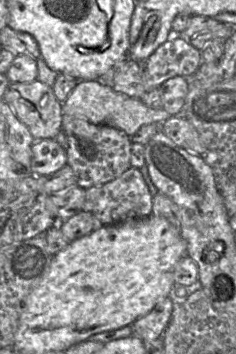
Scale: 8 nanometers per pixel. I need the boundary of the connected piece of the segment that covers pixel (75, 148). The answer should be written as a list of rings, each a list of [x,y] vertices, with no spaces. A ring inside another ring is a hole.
[[[70,115],[62,116],[61,130],[66,136],[67,162],[73,169],[76,185],[83,189],[108,183],[130,168],[130,137],[108,125],[93,124]]]

